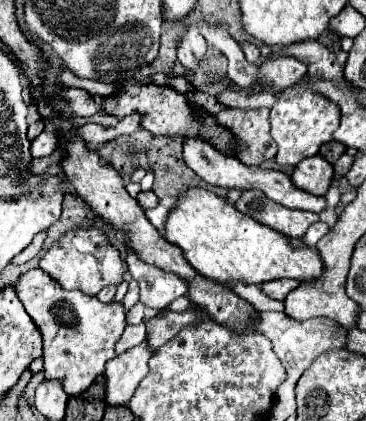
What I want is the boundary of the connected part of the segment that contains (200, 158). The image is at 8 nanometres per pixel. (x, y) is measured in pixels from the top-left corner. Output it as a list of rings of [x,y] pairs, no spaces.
[[[185,138],[185,146],[183,146],[183,158],[185,164],[195,170],[207,184],[213,186],[223,186],[227,190],[247,190],[247,188],[257,188],[263,190],[265,196],[269,196],[271,200],[289,206],[289,208],[297,208],[297,210],[309,210],[309,212],[321,212],[325,208],[325,198],[323,196],[313,196],[305,190],[299,190],[293,186],[291,178],[285,172],[279,170],[265,170],[261,166],[247,166],[241,164],[241,160],[235,160],[235,156],[227,156],[217,152],[211,144],[199,140],[199,138]]]

